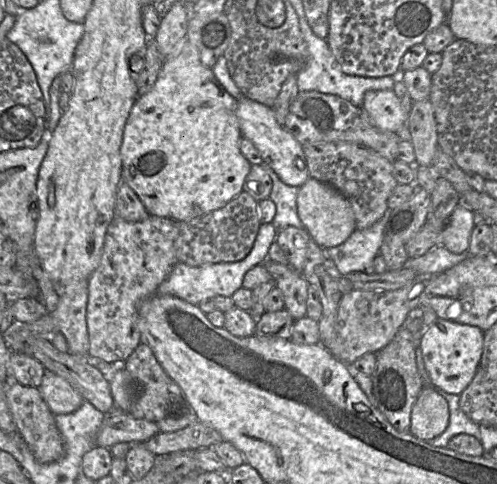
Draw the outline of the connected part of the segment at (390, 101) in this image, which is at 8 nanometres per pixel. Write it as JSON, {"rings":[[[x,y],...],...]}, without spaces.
{"rings":[[[392,90],[367,91],[362,108],[371,122],[380,130],[396,132],[402,126],[408,126],[408,116],[398,97]]]}

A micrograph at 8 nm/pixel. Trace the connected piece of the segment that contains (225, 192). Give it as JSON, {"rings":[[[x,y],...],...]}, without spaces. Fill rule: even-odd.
{"rings":[[[186,40],[177,57],[165,58],[165,62],[153,88],[145,95],[139,96],[132,107],[124,128],[123,142],[120,148],[122,181],[126,182],[136,193],[150,215],[169,218],[174,221],[190,221],[224,207],[243,191],[245,179],[251,170],[252,164],[240,151],[242,133],[236,110],[237,99],[231,96],[219,83],[213,70],[203,65],[197,48],[190,41]]]}

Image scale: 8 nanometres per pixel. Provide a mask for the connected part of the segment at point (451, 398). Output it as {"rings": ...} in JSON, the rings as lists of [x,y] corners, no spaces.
{"rings":[[[439,390],[440,394],[445,398],[449,408],[449,425],[440,436],[429,441],[428,443],[434,447],[446,448],[449,441],[460,434],[470,435],[480,440],[480,426],[470,420],[460,408],[460,396],[449,394]]]}

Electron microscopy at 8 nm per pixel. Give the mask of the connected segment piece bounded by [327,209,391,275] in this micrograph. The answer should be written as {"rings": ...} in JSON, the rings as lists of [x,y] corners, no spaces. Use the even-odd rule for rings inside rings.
{"rings":[[[388,209],[383,217],[369,228],[355,229],[341,245],[327,249],[341,275],[352,272],[376,274],[373,261],[380,254],[390,212]]]}

